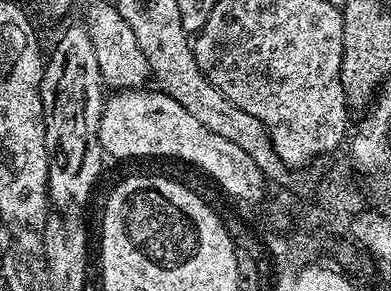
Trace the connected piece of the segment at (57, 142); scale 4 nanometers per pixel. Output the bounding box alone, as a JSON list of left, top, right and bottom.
[39,24,105,209]

